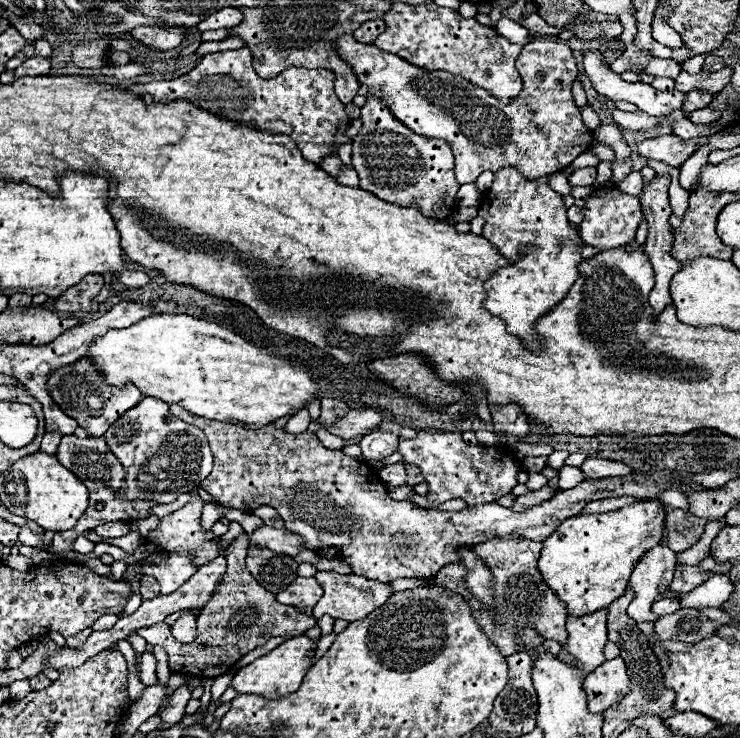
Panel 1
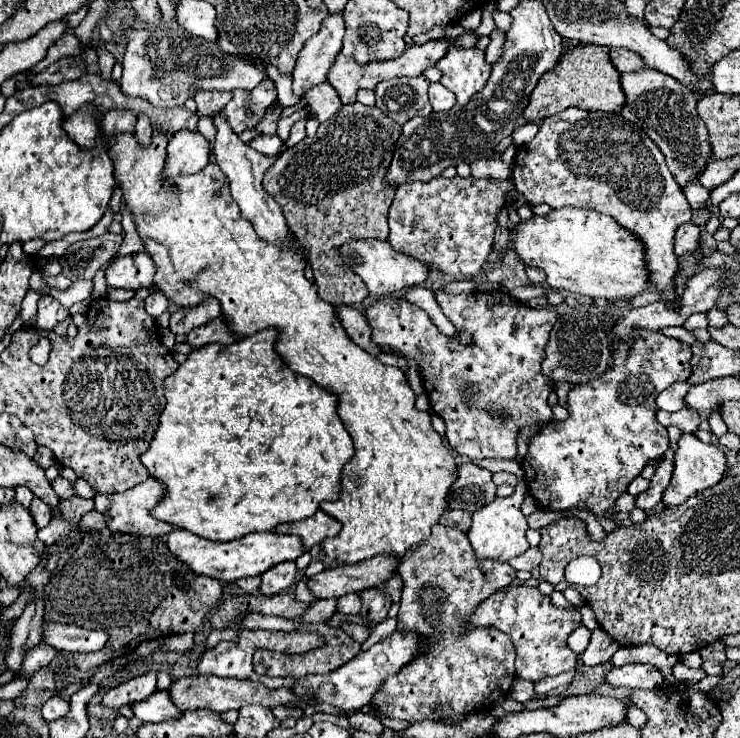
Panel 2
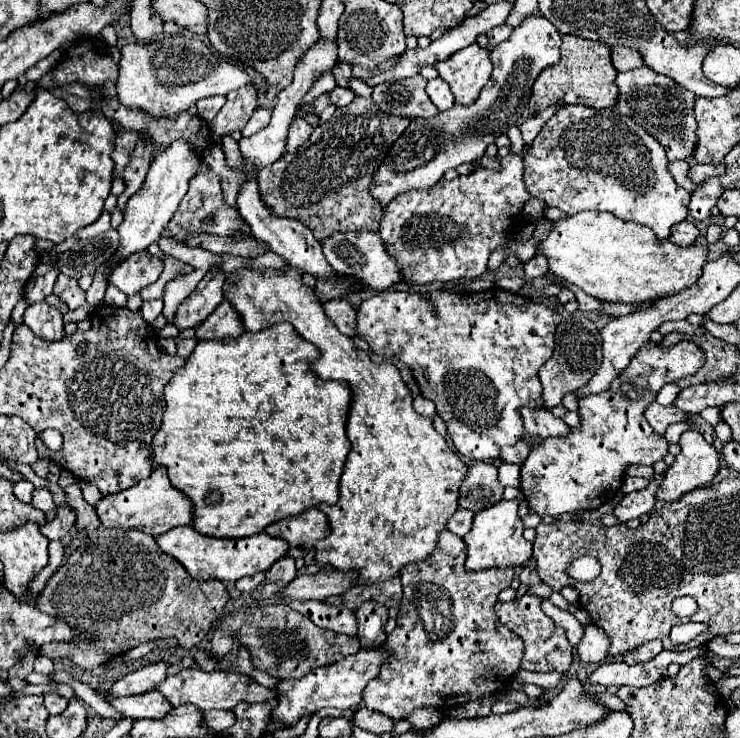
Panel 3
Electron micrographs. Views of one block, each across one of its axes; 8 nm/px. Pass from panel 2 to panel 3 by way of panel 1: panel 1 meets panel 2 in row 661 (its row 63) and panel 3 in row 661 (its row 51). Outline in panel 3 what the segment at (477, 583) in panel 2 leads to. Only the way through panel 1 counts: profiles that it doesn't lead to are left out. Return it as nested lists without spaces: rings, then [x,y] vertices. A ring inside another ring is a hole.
[[[442,530],[440,536],[438,536],[438,546],[436,550],[432,552],[432,556],[428,560],[422,560],[422,562],[416,562],[416,564],[408,564],[404,566],[404,570],[400,572],[400,578],[402,578],[402,586],[404,586],[404,596],[402,596],[402,604],[400,604],[400,614],[396,618],[396,628],[392,634],[388,634],[386,642],[384,642],[384,650],[388,652],[386,656],[386,662],[382,662],[380,666],[380,674],[376,678],[372,678],[372,682],[368,682],[368,686],[364,688],[364,694],[362,694],[362,702],[366,708],[370,710],[378,710],[394,720],[400,720],[400,718],[406,718],[412,710],[416,708],[456,708],[460,704],[466,704],[478,696],[486,696],[486,694],[494,694],[500,692],[500,688],[506,688],[508,682],[510,682],[510,676],[520,668],[520,662],[522,662],[522,656],[524,656],[524,642],[520,642],[520,638],[516,638],[516,634],[512,634],[512,630],[508,630],[498,618],[496,618],[496,612],[494,612],[494,606],[498,602],[498,594],[500,590],[508,588],[510,582],[512,582],[512,574],[514,570],[512,568],[488,568],[488,570],[482,570],[482,572],[466,572],[464,568],[464,560],[466,560],[466,544],[462,538],[458,538],[456,534],[450,534],[448,530]],[[416,602],[424,602],[424,620],[422,620],[422,610],[418,610],[418,604]]]

